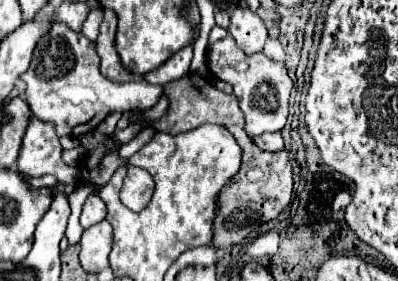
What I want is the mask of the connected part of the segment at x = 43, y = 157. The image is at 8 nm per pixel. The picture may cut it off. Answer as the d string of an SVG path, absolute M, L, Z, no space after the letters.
M35 116L29 120L23 136L17 168L21 174L31 178L53 174L59 178L59 182L71 186L75 186L79 172L73 166L65 166L61 160L61 144L55 134L55 126L51 122L41 122Z

